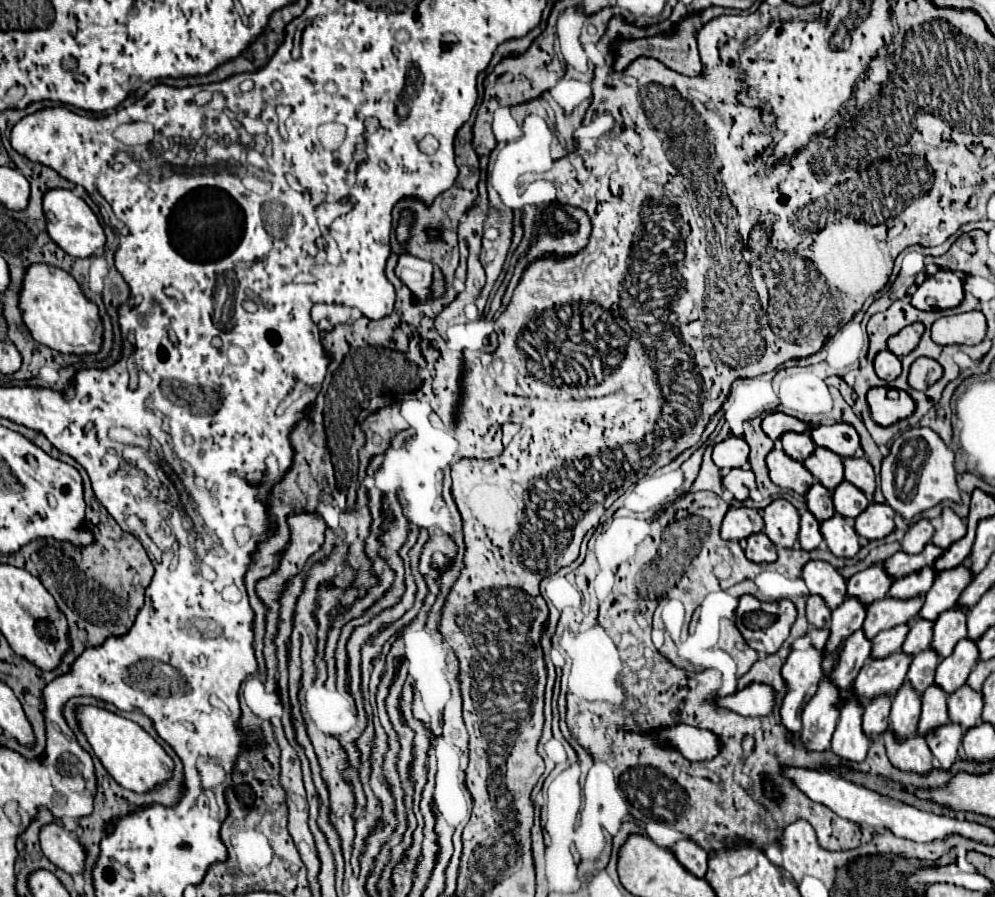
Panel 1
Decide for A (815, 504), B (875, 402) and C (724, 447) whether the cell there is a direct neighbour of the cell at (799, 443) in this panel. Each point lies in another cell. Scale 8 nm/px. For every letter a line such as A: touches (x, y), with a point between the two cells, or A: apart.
A: apart
B: apart
C: apart

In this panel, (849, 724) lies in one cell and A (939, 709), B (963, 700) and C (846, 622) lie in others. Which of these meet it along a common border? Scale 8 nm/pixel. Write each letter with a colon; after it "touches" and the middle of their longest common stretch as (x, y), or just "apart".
A: apart
B: apart
C: apart

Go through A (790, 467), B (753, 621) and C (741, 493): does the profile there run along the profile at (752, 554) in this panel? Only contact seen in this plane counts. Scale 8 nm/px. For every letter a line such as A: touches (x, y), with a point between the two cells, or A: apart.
A: apart
B: apart
C: apart

